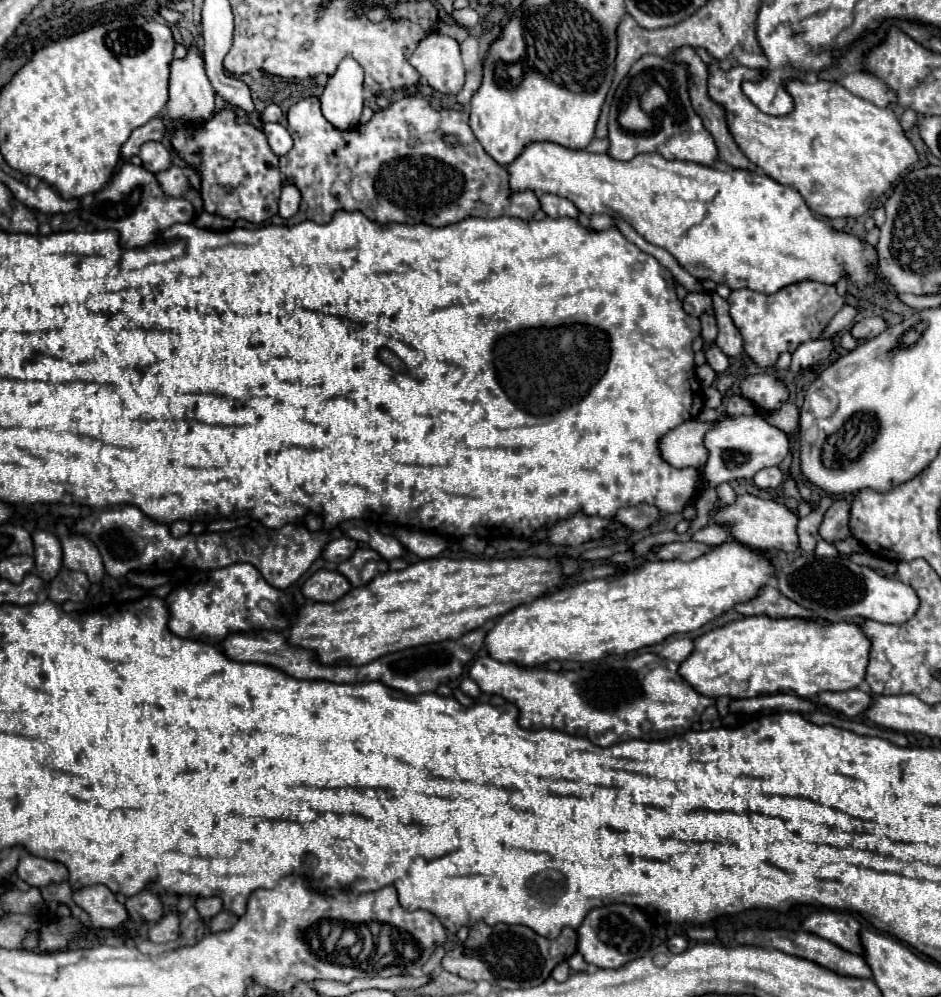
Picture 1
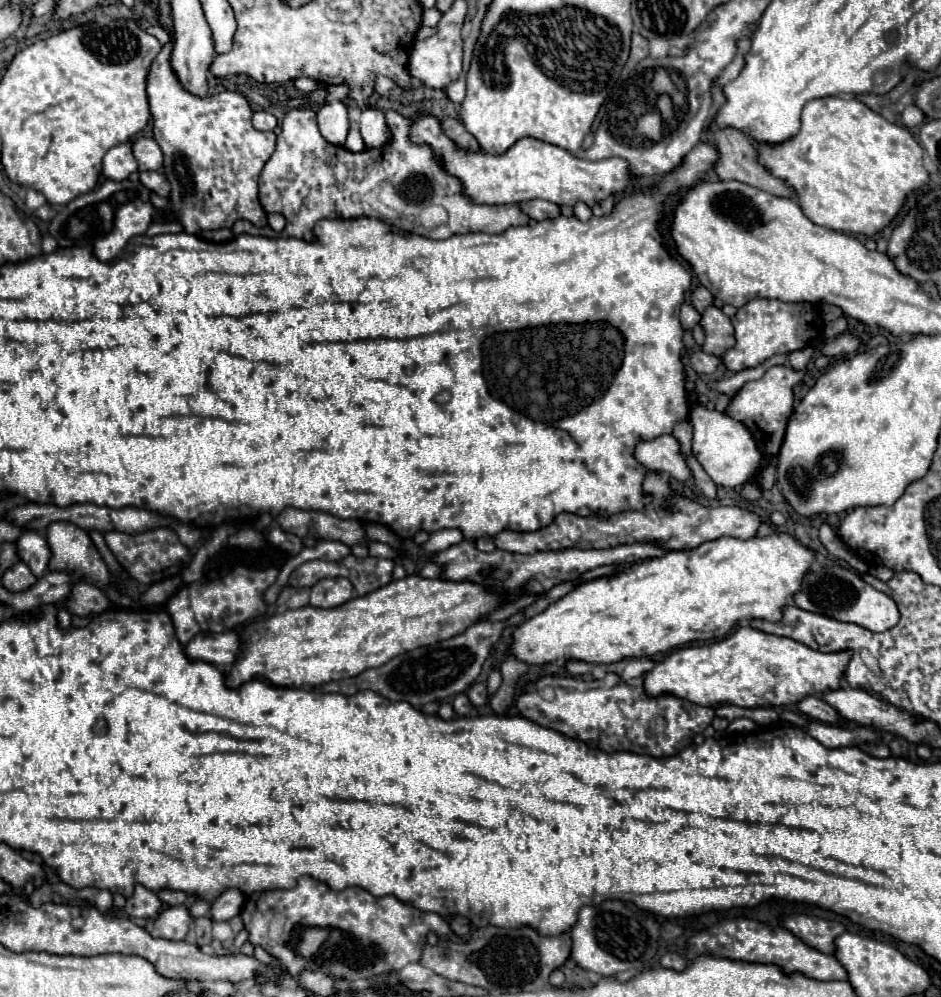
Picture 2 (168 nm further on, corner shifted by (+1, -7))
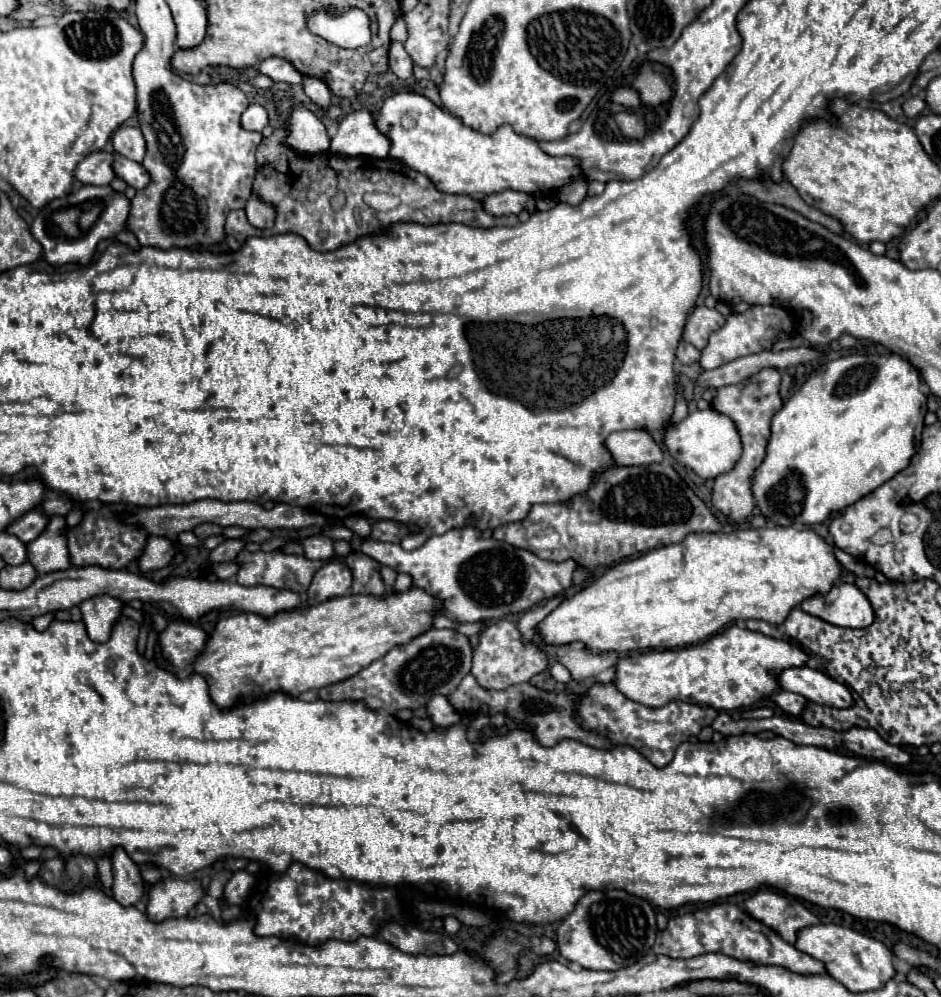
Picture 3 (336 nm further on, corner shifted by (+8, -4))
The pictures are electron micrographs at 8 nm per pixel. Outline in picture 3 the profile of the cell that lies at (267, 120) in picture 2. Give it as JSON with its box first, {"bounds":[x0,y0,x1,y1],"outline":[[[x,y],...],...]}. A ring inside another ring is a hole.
{"bounds":[240,104,268,132],"outline":[[[250,104],[242,118],[240,118],[240,126],[244,130],[252,130],[252,132],[262,132],[268,126],[268,114],[260,104]]]}

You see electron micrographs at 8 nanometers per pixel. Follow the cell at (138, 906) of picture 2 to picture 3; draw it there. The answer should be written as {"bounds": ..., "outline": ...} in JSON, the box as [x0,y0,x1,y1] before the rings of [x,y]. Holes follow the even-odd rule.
{"bounds":[112,846,144,906],"outline":[[[118,846],[112,852],[112,894],[122,906],[134,906],[144,894],[144,880],[138,864]]]}

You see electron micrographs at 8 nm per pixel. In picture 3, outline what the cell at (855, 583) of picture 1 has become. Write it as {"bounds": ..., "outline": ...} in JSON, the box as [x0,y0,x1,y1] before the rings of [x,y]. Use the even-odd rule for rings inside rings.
{"bounds":[800,584,874,628],"outline":[[[836,584],[826,596],[806,598],[800,608],[842,628],[866,628],[874,622],[868,598],[854,584]]]}

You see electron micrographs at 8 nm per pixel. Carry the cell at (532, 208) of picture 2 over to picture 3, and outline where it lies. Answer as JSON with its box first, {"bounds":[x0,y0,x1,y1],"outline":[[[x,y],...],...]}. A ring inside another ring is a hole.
{"bounds":[482,190,536,216],"outline":[[[502,190],[498,194],[490,194],[482,200],[482,206],[488,214],[494,216],[508,216],[508,214],[520,214],[522,210],[532,212],[536,202],[530,194],[514,192],[514,190]]]}

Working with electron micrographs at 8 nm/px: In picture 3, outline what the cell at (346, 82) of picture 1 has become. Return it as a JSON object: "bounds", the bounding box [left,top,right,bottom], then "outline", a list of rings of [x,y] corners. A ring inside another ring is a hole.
{"bounds":[284,108,330,156],"outline":[[[294,108],[292,114],[284,120],[288,126],[288,136],[284,138],[286,146],[290,146],[296,154],[316,156],[328,150],[330,140],[322,120],[306,108]]]}

